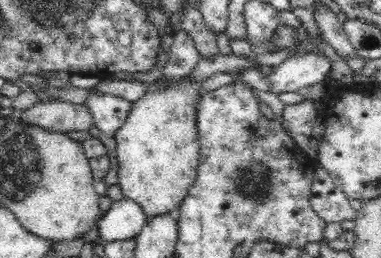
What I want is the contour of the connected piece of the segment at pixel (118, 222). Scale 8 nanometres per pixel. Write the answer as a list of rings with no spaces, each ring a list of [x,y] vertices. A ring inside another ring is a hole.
[[[123,197],[113,201],[110,208],[103,210],[99,217],[98,229],[103,242],[127,240],[141,232],[146,216],[137,202]]]

